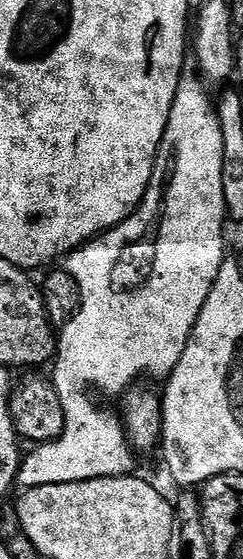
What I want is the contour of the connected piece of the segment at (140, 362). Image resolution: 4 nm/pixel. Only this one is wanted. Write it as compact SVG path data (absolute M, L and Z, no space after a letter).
M196 66L181 70L179 89L171 105L171 117L157 151L157 164L145 199L137 210L117 227L70 251L63 269L81 287L81 308L70 323L59 331L57 357L52 364L51 382L63 405L65 428L56 443L42 443L24 456L16 486L24 489L39 485L78 483L88 479L106 479L132 475L134 452L127 442L127 432L116 414L108 415L93 404L89 391L101 390L105 395L124 396L140 375L168 377L179 361L199 313L219 277L227 248L225 223L227 208L223 193L223 133L215 114L206 84Z

